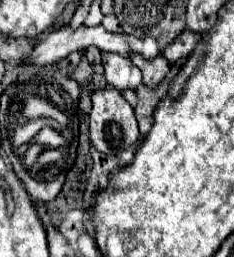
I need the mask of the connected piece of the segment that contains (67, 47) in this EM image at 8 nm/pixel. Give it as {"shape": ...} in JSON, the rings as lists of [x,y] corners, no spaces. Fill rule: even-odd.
{"shape":[[[102,25],[98,27],[78,27],[78,29],[58,29],[54,33],[46,33],[46,37],[34,47],[26,65],[52,65],[82,47],[96,45],[108,53],[118,53],[122,57],[130,57],[134,49],[122,35],[108,33]]]}

